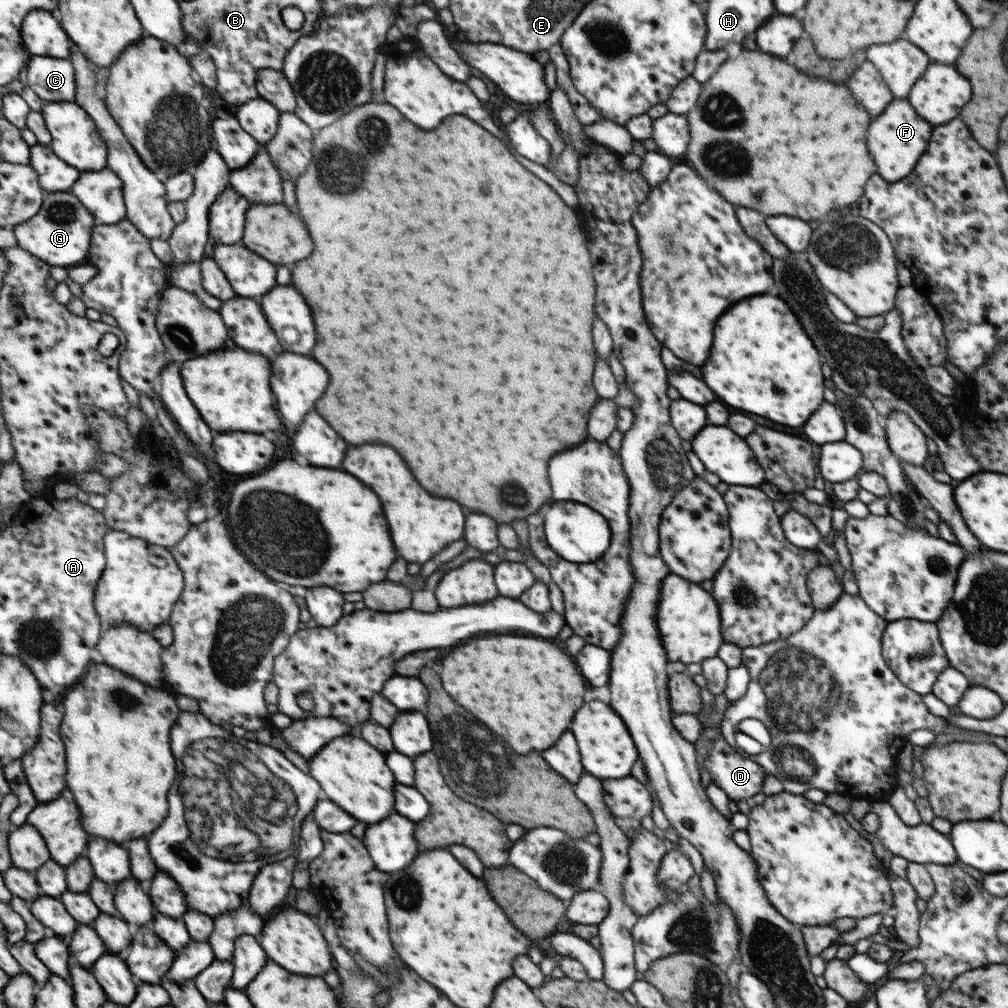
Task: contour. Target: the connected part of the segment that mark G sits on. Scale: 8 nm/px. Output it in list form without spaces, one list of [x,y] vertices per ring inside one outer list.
[[[48,192],[40,214],[14,229],[20,247],[28,249],[28,252],[38,256],[47,264],[70,269],[70,266],[76,267],[90,256],[92,236],[95,234],[94,228],[97,224],[95,214],[80,202],[80,197],[76,194]]]

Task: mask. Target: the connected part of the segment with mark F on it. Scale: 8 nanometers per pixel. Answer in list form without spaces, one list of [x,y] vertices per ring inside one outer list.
[[[895,98],[883,112],[882,116],[878,115],[876,120],[872,120],[872,136],[868,136],[868,144],[872,144],[872,152],[876,152],[876,164],[880,164],[880,176],[884,176],[884,181],[902,180],[914,170],[918,159],[927,149],[932,129],[934,125],[919,115],[916,108],[908,98]]]

